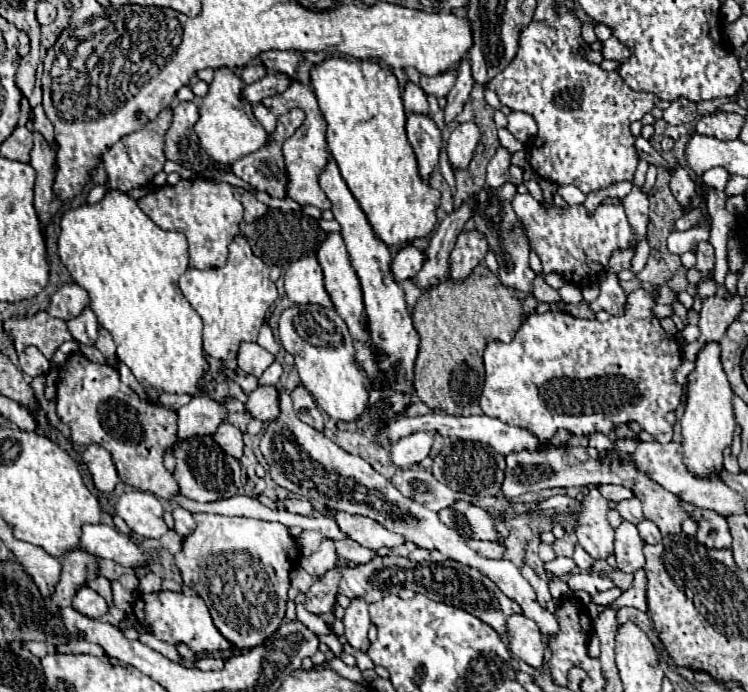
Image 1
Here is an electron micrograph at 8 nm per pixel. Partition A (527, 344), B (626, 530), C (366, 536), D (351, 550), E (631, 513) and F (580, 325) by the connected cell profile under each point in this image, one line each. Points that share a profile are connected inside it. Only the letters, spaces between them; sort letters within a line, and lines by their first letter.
A F
B
C
D
E

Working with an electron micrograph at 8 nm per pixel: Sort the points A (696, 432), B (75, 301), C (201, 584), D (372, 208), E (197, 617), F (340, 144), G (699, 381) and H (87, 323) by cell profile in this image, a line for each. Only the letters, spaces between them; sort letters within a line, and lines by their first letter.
A G
B
C
D F
E
H

